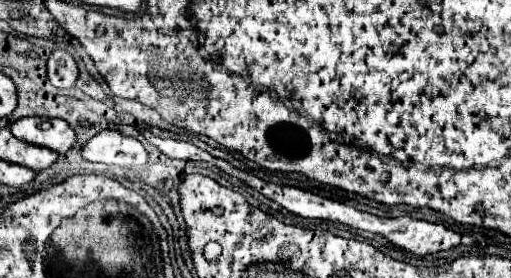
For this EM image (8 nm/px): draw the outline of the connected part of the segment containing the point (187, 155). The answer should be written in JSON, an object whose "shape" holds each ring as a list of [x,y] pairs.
{"shape":[[[148,129],[142,131],[142,135],[156,145],[164,155],[172,157],[172,159],[188,159],[188,161],[196,161],[196,145],[188,143],[188,141],[176,141],[176,139],[166,139],[166,137],[156,137],[152,135]]]}

